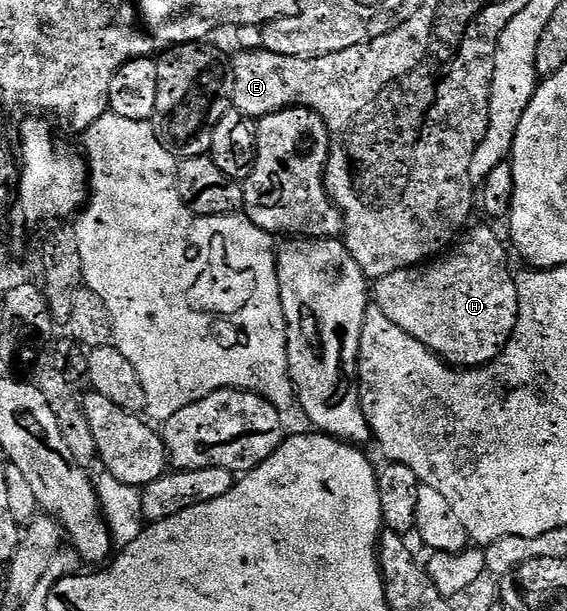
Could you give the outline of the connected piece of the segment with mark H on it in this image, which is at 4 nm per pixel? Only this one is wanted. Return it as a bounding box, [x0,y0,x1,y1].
[374,226,518,368]

